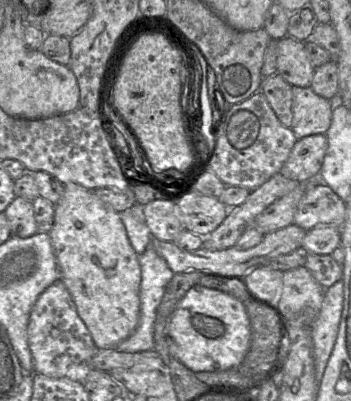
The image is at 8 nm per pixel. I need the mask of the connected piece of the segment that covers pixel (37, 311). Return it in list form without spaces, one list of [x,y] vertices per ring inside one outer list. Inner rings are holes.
[[[60,279],[37,299],[30,313],[27,334],[35,373],[82,383],[93,369],[91,359],[96,353],[96,346],[77,313],[70,293]]]

